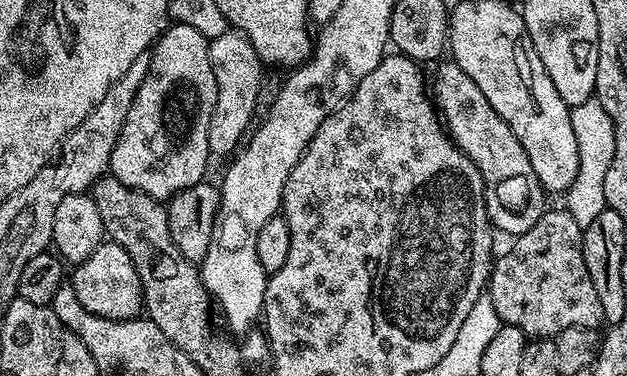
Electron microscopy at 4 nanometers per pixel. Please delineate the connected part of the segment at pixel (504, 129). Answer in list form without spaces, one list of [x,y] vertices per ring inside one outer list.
[[[440,61],[435,67],[436,72],[430,75],[431,98],[456,148],[465,151],[482,173],[488,222],[497,232],[505,231],[508,237],[526,233],[544,215],[546,192],[538,181],[538,173],[534,173],[534,165],[530,165],[530,157],[526,157],[526,149],[522,149],[522,141],[494,113],[494,105],[486,101],[482,89],[462,73],[458,64]]]

